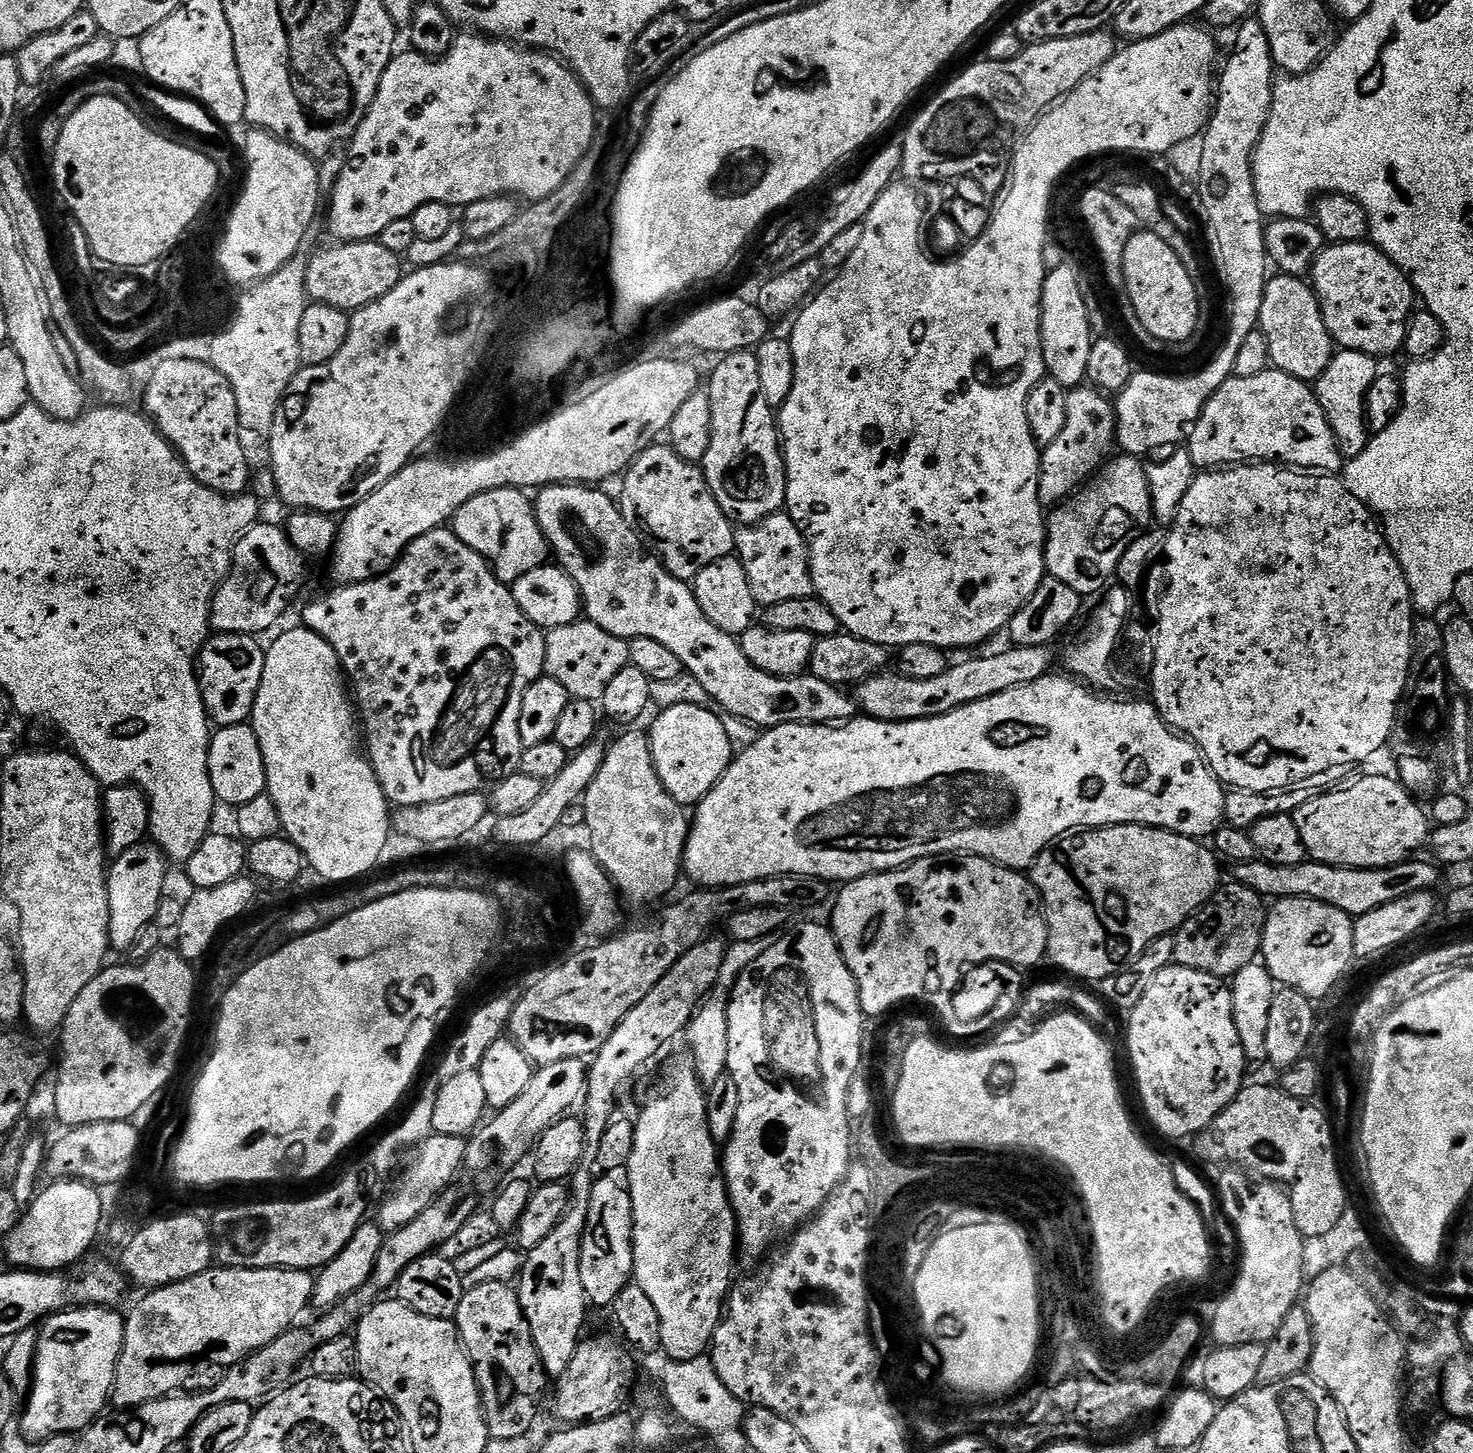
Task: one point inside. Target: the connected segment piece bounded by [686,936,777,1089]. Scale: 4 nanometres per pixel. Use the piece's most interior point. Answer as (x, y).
(708, 1034)

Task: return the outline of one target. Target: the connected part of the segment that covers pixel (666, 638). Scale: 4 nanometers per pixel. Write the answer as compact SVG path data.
M550 484L539 489L534 496L538 526L548 540L554 560L556 556L555 563L575 582L587 619L623 640L654 638L654 642L662 642L662 646L667 646L681 660L685 673L702 682L702 687L708 691L710 698L714 698L714 702L726 706L730 714L761 730L783 724L839 726L857 715L858 705L849 693L848 696L844 693L847 691L843 687L822 682L822 678L814 678L811 674L786 677L758 670L758 666L742 654L739 639L718 630L718 626L702 614L693 585L674 578L664 569L664 565L646 547L640 533L620 513L619 503L600 490L599 487L583 484Z

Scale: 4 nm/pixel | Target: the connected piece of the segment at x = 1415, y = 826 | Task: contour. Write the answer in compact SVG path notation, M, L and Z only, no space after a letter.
M1364 776L1357 784L1349 788L1337 787L1328 790L1325 796L1313 795L1306 803L1297 808L1294 815L1298 834L1302 834L1305 853L1313 861L1332 864L1334 867L1348 868L1385 868L1411 860L1417 855L1420 847L1425 847L1430 836L1430 820L1420 809L1415 795L1409 792L1399 779L1388 776Z

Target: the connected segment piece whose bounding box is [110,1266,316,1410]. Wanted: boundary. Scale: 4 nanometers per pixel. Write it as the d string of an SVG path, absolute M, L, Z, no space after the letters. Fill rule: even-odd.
M213 1266L207 1272L198 1274L194 1278L179 1280L177 1284L167 1284L164 1288L158 1288L147 1293L145 1300L140 1300L136 1304L136 1309L132 1313L127 1313L124 1322L124 1345L120 1351L120 1361L116 1367L116 1377L112 1387L111 1403L120 1410L131 1410L142 1406L151 1400L157 1400L163 1396L173 1394L184 1394L189 1391L188 1376L184 1373L184 1367L192 1364L195 1360L209 1360L212 1364L217 1364L220 1370L227 1370L241 1364L247 1356L252 1356L258 1350L270 1346L282 1335L289 1331L297 1323L296 1319L303 1314L312 1304L312 1292L316 1288L316 1276L311 1271L303 1268L225 1268L223 1266Z

